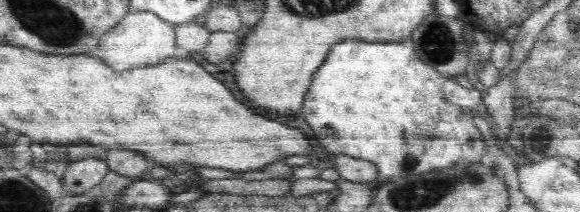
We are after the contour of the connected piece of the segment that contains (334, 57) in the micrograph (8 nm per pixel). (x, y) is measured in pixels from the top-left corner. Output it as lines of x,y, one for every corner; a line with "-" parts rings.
345,40
345,42
335,44
335,48
331,48
331,52
325,58
323,66
313,76
313,82
311,82
311,86
309,86
307,94
305,94
303,116
305,116
305,122
313,130
313,136
317,138
317,142
327,152
372,162
378,170
378,176
381,181
405,179
409,176
421,175
423,172
431,172
431,170
443,170
443,168
451,168
453,164
459,164
459,162
470,162
471,164
473,162
482,162
481,158
485,155
485,140
479,129
475,127
471,112
446,99
442,88
443,82
444,76
415,54
411,42
407,44
407,42
359,42
359,40

